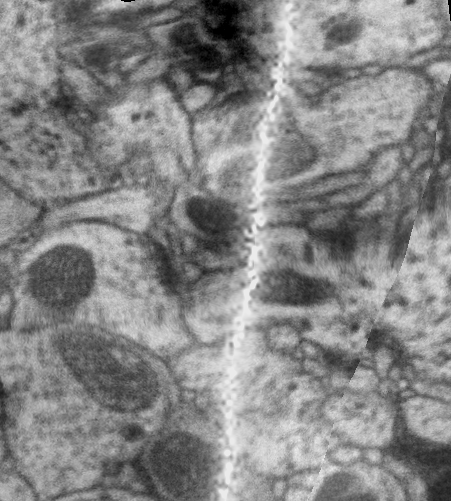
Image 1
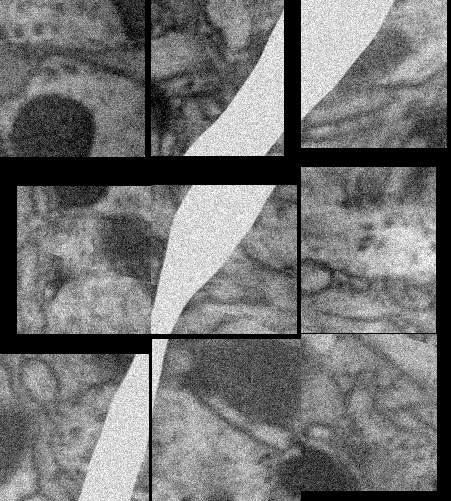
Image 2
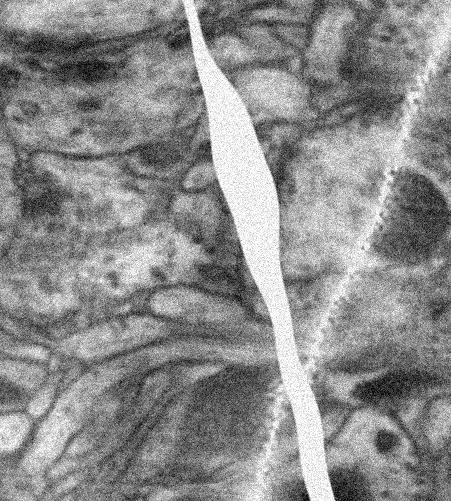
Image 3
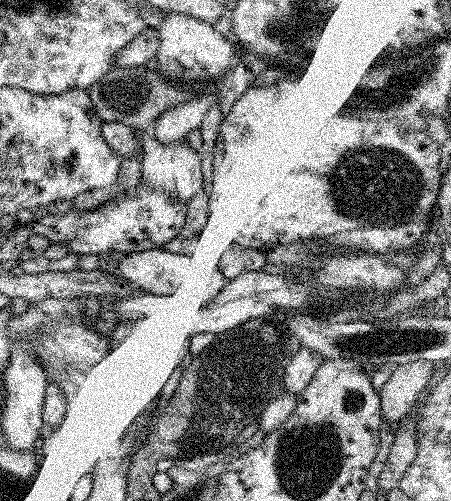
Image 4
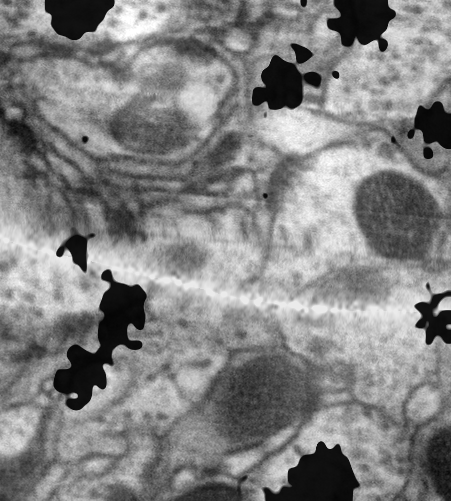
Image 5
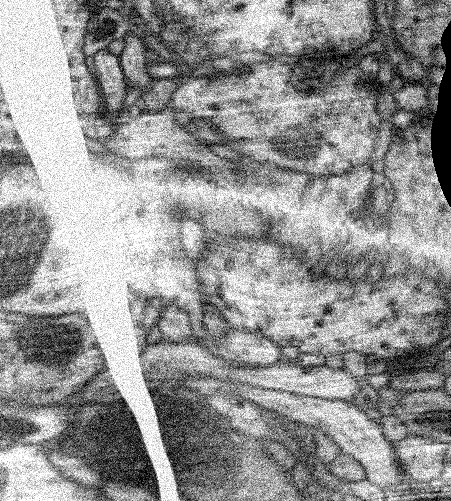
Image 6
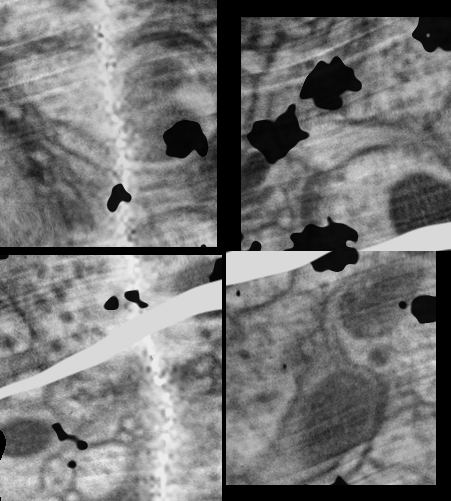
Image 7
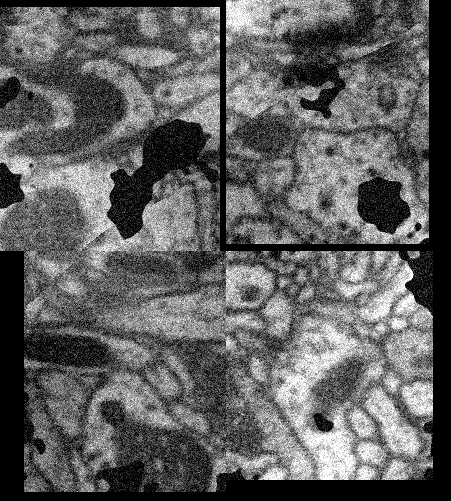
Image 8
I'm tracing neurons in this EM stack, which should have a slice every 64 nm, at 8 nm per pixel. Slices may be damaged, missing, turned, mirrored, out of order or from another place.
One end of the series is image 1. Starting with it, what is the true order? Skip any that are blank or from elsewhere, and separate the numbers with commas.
1, 7, 5, 2, 6, 3, 4, 8

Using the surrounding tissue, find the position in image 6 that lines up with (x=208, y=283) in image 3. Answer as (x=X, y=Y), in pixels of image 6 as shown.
(x=223, y=317)

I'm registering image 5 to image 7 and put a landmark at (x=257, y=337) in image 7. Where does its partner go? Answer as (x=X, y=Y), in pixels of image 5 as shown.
(x=198, y=305)

